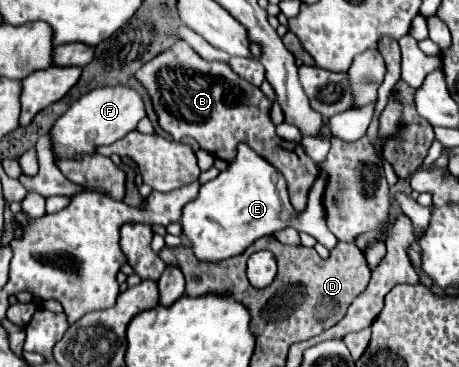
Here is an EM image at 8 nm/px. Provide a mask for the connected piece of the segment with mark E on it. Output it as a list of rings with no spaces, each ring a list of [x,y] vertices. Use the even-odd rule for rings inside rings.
[[[244,143],[238,145],[234,161],[230,161],[216,179],[202,185],[198,197],[184,207],[180,223],[184,229],[184,237],[192,243],[192,249],[196,251],[196,257],[200,257],[200,261],[222,261],[224,257],[242,253],[262,235],[274,235],[276,231],[282,231],[286,227],[306,231],[330,251],[338,243],[338,239],[326,227],[324,207],[314,203],[304,211],[296,211],[290,203],[284,175],[280,175],[274,165],[270,165],[264,157],[260,157],[252,147]]]

